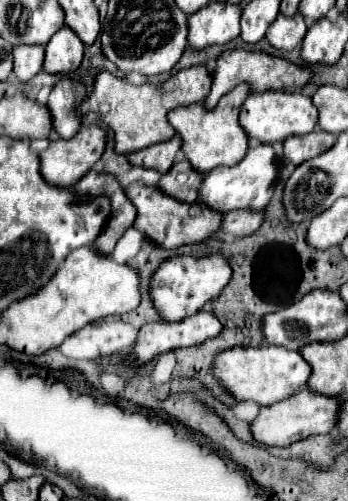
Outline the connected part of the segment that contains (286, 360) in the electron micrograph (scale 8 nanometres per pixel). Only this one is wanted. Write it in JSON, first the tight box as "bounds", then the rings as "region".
{"bounds":[213,345,311,405],"region":[[[277,345],[233,347],[221,351],[213,361],[213,371],[221,385],[239,401],[255,401],[259,405],[273,405],[281,399],[287,399],[289,395],[293,395],[293,391],[307,387],[311,375],[311,367],[309,363],[305,363],[299,351],[289,351]]]}

